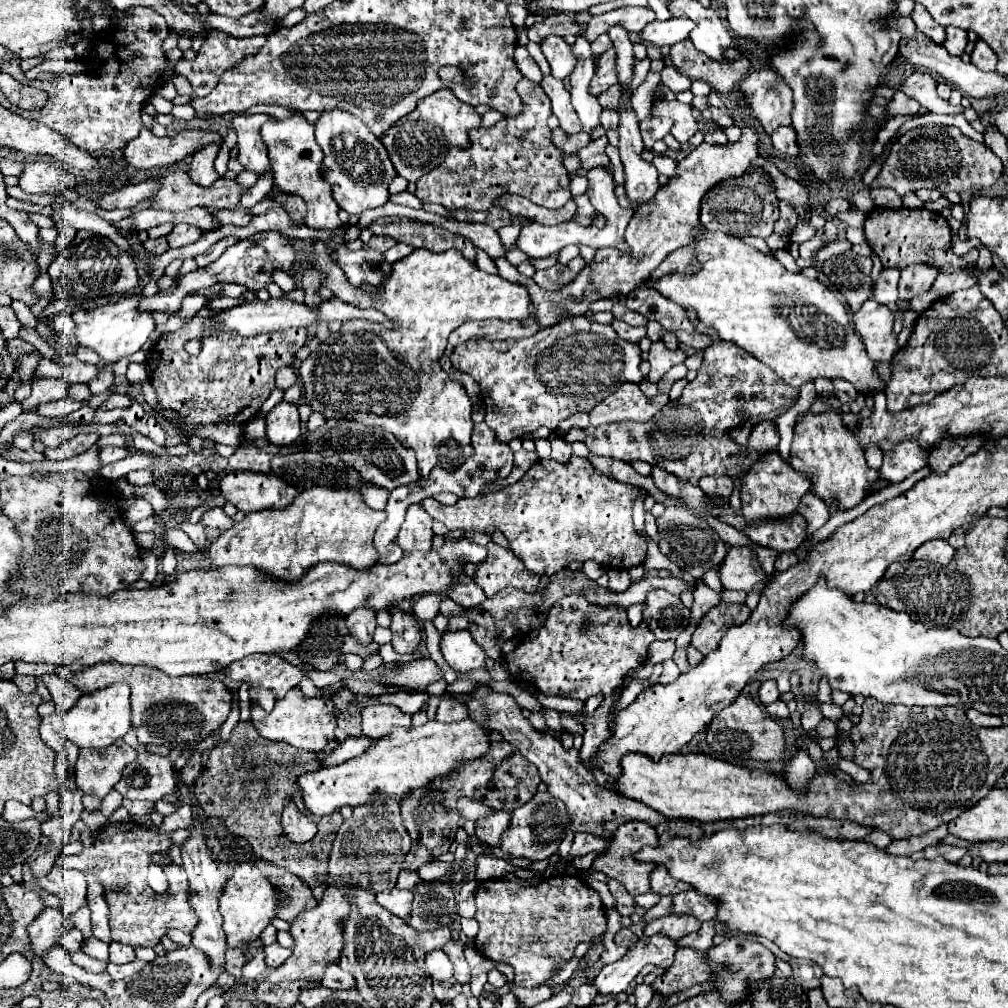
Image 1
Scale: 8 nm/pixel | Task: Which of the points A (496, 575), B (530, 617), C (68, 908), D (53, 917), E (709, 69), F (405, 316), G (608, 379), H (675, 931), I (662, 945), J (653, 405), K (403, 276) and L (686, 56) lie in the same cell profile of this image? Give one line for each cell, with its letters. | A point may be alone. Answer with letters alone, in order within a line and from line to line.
A
B
C
D
E L
F K
G
H
I
J

